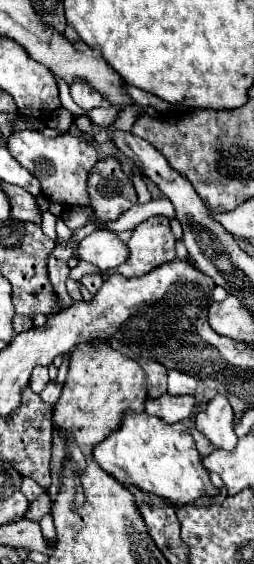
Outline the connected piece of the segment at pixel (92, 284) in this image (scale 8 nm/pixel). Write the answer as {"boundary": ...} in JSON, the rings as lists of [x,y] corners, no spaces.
{"boundary":[[[84,275],[80,281],[82,281],[82,285],[84,285],[92,295],[96,295],[98,289],[102,287],[102,283],[104,283],[104,277],[102,277],[102,275]]]}

